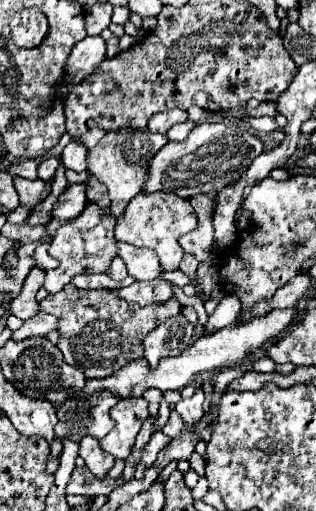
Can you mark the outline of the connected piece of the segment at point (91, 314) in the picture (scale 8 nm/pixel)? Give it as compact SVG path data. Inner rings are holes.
M66 285L60 293L48 295L40 309L44 313L52 313L60 321L60 335L64 341L58 341L58 349L64 355L64 361L70 365L82 367L84 375L88 379L104 379L122 369L126 363L142 359L144 347L142 339L156 329L156 325L164 323L170 317L176 317L182 313L182 305L176 297L164 301L164 303L152 303L146 307L140 307L136 303L128 303L124 299L118 299L114 291L102 289L102 291L86 291L76 289L74 285Z

